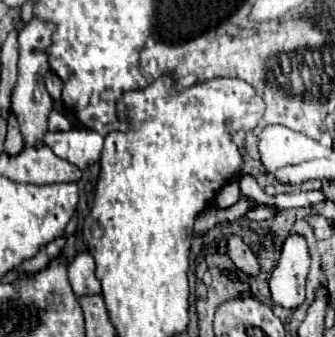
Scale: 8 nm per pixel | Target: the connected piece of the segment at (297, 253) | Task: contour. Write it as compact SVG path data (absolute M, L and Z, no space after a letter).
M299 235L287 237L281 249L281 259L269 279L271 297L275 305L281 305L283 309L291 311L303 305L309 263L311 261L305 239Z

